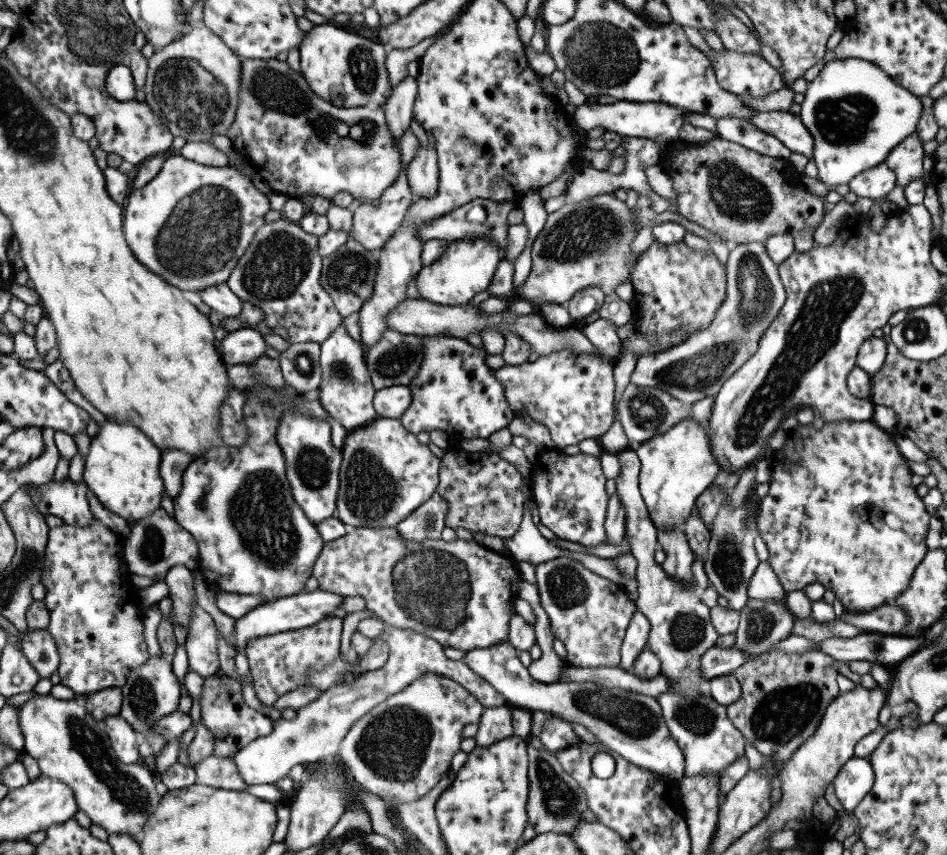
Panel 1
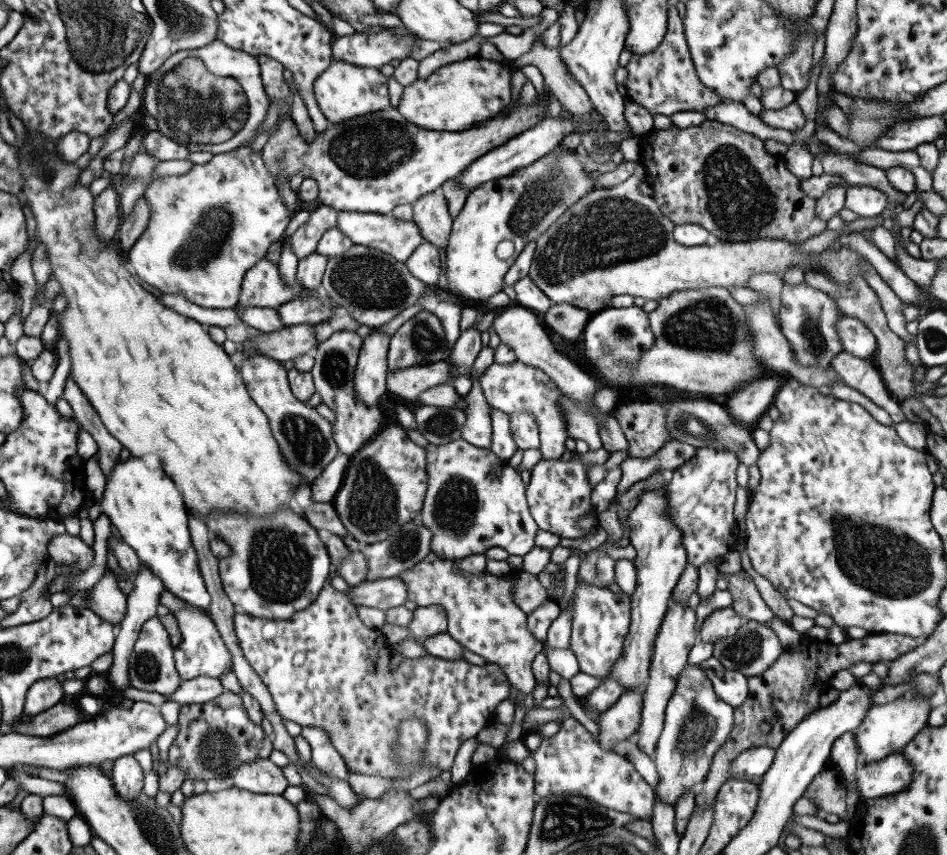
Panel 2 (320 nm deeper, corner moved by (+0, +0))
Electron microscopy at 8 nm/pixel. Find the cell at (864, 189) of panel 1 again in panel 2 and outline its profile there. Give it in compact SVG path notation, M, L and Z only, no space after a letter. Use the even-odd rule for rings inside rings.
M850 185L845 189L842 208L855 212L860 218L873 218L879 215L887 204L883 191L871 188L870 185Z

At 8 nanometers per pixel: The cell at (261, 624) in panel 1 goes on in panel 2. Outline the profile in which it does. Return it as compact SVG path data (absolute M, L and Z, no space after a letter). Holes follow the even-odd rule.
M397 576L381 578L371 582L362 581L346 590L343 594L351 606L367 606L387 611L389 608L403 605L406 601L407 589Z

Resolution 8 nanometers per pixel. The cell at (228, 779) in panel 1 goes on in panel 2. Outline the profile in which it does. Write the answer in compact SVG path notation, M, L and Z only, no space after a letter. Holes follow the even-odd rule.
M268 758L239 765L225 779L229 779L231 786L255 794L280 795L287 788L287 781L281 769Z

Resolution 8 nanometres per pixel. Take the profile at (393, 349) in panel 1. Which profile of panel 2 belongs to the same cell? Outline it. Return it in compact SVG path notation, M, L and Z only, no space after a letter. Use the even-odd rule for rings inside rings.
M420 310L413 317L403 322L391 336L386 354L386 374L409 368L409 366L425 366L447 360L452 348L447 348L447 341L440 320L430 312Z

